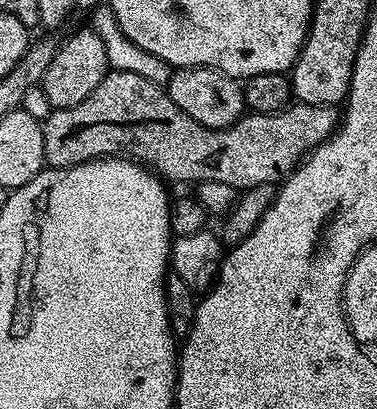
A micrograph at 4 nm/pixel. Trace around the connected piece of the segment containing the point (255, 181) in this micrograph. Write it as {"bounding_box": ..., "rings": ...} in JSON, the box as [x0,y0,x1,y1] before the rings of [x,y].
{"bounding_box":[42,70,341,190],"rings":[[[114,70],[108,71],[107,76],[101,78],[101,86],[97,86],[97,90],[93,90],[85,102],[54,109],[50,118],[42,121],[45,158],[50,167],[72,168],[90,160],[115,158],[129,153],[130,159],[146,166],[164,181],[225,182],[237,190],[275,184],[290,176],[291,171],[299,167],[314,148],[335,135],[340,123],[341,112],[338,107],[295,102],[277,114],[244,114],[227,128],[201,126],[201,122],[189,118],[185,110],[177,107],[160,85],[149,82],[149,78],[141,78],[141,74]]]}

